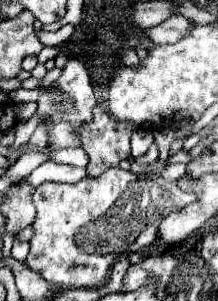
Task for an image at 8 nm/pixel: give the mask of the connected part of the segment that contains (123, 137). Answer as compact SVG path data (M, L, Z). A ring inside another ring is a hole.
M102 107L94 109L92 123L84 125L80 129L80 135L82 147L90 157L88 163L90 177L96 177L104 173L108 167L118 165L130 153L132 125L110 117L108 113L102 111Z

